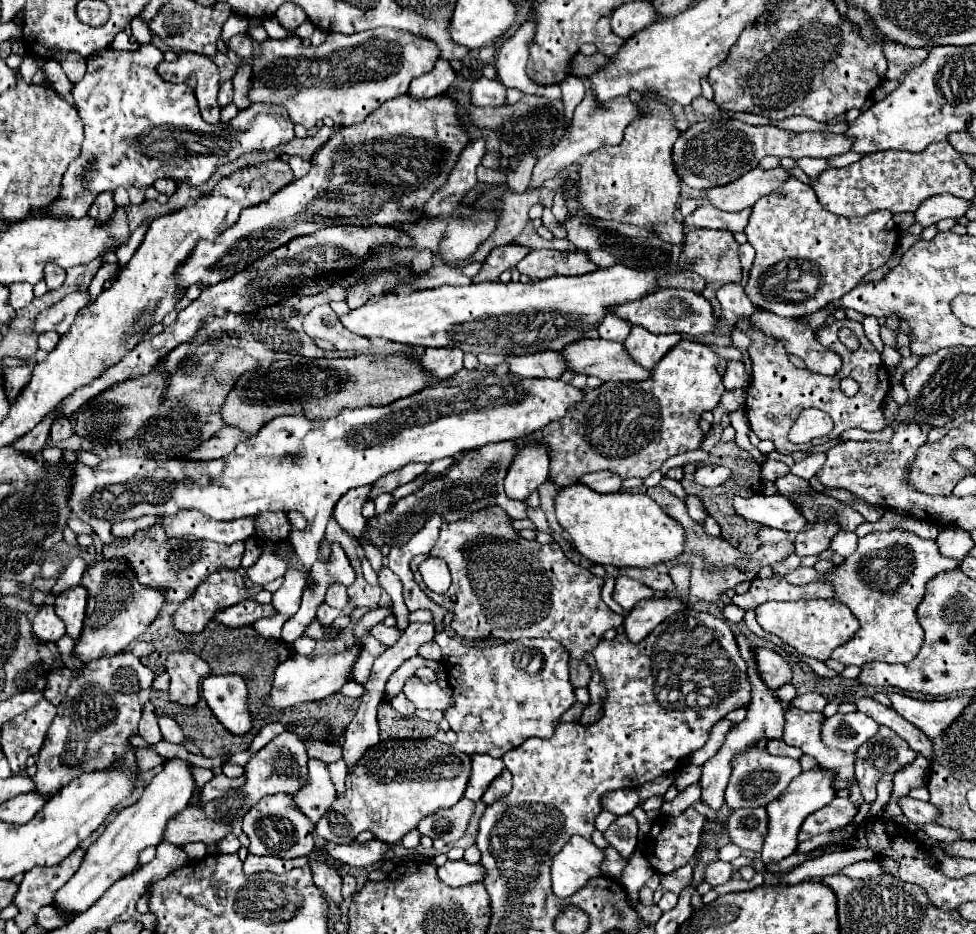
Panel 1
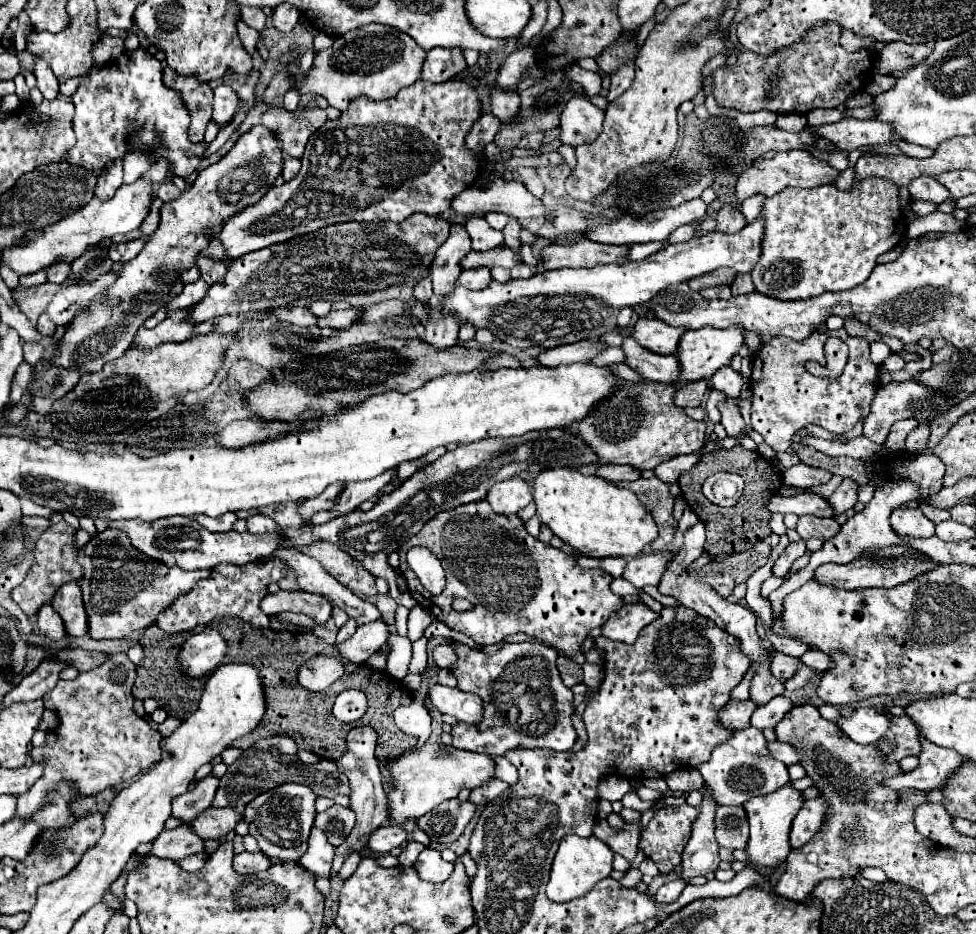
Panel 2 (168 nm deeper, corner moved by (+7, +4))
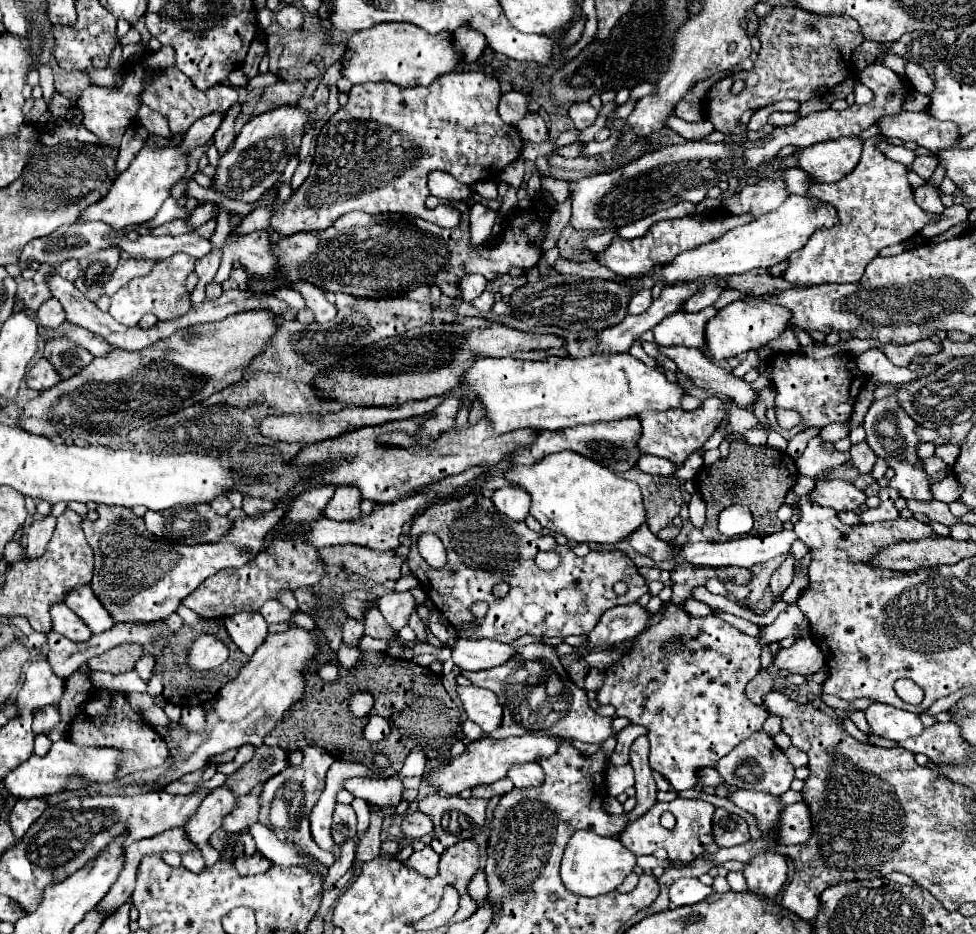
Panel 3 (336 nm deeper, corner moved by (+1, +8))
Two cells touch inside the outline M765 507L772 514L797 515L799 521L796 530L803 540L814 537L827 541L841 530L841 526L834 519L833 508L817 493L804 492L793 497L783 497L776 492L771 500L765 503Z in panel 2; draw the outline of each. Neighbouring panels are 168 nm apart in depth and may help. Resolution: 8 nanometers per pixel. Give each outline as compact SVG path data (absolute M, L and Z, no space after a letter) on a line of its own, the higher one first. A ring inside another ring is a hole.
M776 492L771 500L765 503L770 513L781 515L793 514L801 518L803 515L812 515L814 518L834 518L833 508L824 497L817 493L801 493L795 496L783 497Z
M803 515L797 521L796 527L797 533L803 540L814 537L827 541L834 535L838 535L841 530L841 526L834 518L814 518L812 515Z

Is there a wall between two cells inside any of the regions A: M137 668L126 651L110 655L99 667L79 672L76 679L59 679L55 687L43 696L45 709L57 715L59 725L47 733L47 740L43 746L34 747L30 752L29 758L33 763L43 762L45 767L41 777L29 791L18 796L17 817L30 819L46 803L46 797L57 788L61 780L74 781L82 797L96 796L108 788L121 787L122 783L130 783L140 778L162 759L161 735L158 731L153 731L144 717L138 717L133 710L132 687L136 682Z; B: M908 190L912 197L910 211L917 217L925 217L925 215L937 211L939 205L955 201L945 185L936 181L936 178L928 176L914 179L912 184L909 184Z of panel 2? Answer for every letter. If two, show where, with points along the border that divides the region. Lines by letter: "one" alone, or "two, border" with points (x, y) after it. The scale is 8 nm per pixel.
A: one
B: two, border (912, 201), (929, 200), (938, 205)

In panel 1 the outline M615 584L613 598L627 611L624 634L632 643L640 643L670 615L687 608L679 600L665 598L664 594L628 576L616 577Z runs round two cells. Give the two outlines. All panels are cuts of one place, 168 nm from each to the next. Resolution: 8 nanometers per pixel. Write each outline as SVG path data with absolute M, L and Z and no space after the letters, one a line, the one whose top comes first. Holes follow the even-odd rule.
M628 576L616 577L615 584L614 601L627 612L630 612L639 601L653 599L654 596L659 595L658 592L651 590L651 587L636 579L628 578Z
M664 594L642 600L627 612L623 623L624 634L632 643L640 643L662 621L687 607L677 599L665 598Z

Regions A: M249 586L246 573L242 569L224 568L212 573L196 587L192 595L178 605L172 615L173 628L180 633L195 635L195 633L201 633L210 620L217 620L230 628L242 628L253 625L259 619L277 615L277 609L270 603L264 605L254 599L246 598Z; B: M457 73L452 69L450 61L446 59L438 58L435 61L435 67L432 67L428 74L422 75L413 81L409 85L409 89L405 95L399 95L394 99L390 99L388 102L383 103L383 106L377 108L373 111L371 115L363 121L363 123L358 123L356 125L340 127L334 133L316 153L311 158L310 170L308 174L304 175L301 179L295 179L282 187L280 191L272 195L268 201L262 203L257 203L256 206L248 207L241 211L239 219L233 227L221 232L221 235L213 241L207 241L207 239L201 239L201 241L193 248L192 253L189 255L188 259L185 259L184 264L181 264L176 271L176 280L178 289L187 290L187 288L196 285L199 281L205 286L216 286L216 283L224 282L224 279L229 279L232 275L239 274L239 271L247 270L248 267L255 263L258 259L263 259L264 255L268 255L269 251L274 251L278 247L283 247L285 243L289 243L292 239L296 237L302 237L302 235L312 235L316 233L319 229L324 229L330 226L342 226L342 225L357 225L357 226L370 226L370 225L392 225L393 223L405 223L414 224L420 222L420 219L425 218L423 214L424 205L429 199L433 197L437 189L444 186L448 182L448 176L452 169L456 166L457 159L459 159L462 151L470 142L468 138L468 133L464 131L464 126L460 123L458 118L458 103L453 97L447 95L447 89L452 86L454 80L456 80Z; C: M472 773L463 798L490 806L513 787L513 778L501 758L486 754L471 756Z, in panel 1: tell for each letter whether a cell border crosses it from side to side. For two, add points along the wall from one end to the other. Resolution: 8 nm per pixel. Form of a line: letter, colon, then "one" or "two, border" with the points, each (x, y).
A: two, border (246, 598), (220, 610), (213, 619)
B: two, border (407, 93), (418, 98), (442, 93), (446, 94)
C: two, border (505, 770), (485, 789), (481, 799)

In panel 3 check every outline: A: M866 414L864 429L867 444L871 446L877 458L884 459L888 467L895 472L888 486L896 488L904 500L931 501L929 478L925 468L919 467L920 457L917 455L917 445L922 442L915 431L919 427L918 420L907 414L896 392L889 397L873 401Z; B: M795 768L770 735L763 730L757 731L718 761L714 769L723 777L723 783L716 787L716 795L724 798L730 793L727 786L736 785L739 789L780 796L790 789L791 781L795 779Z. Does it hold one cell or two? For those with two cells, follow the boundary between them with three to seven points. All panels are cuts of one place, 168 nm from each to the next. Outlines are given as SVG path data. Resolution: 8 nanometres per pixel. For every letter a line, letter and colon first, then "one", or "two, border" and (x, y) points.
A: one
B: one

